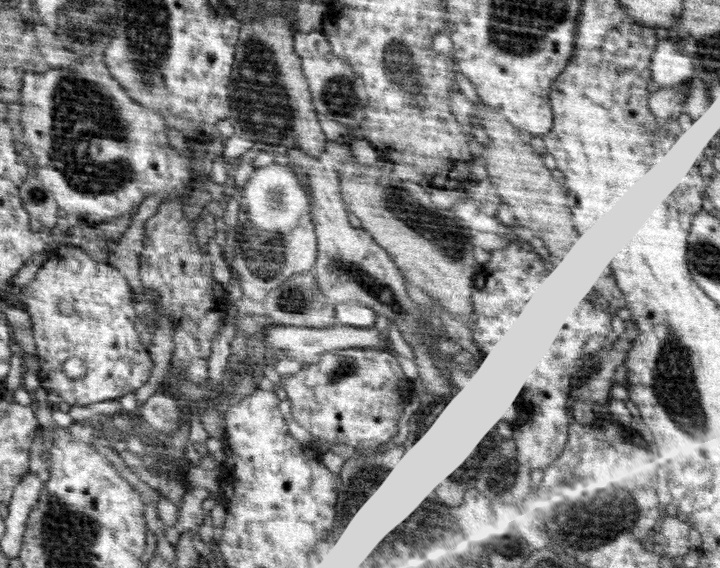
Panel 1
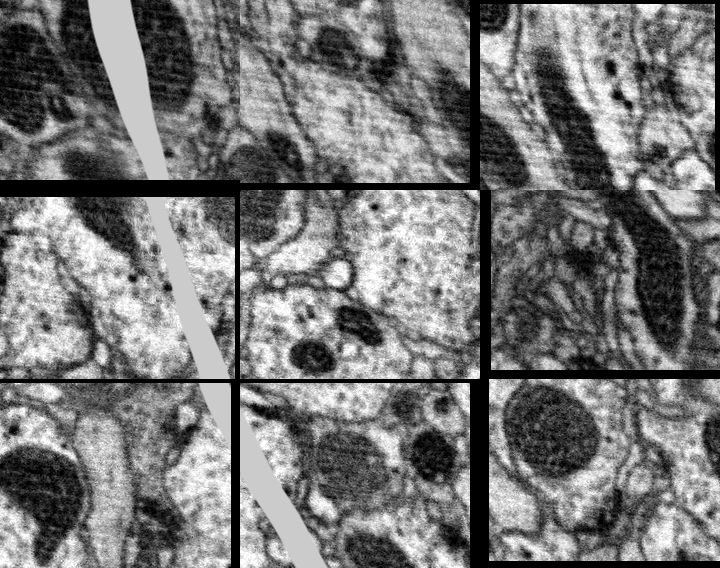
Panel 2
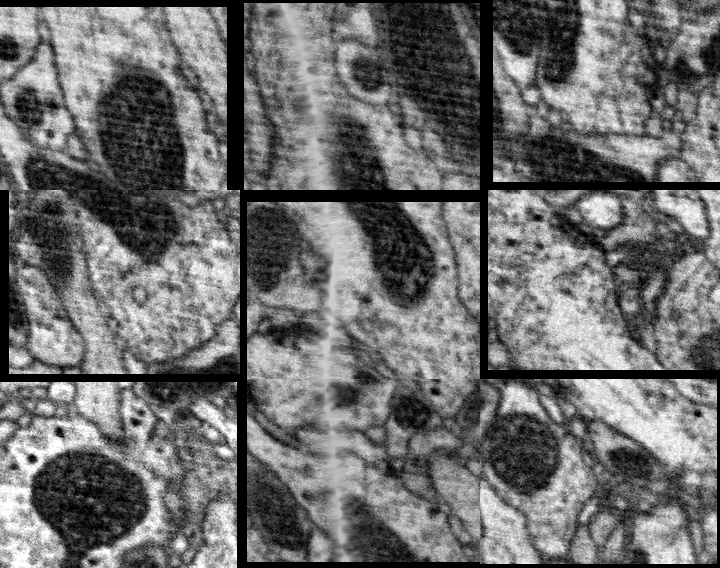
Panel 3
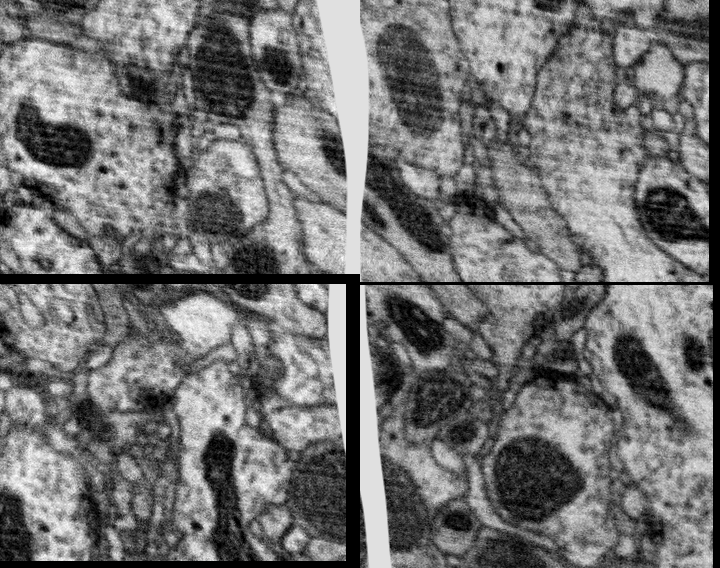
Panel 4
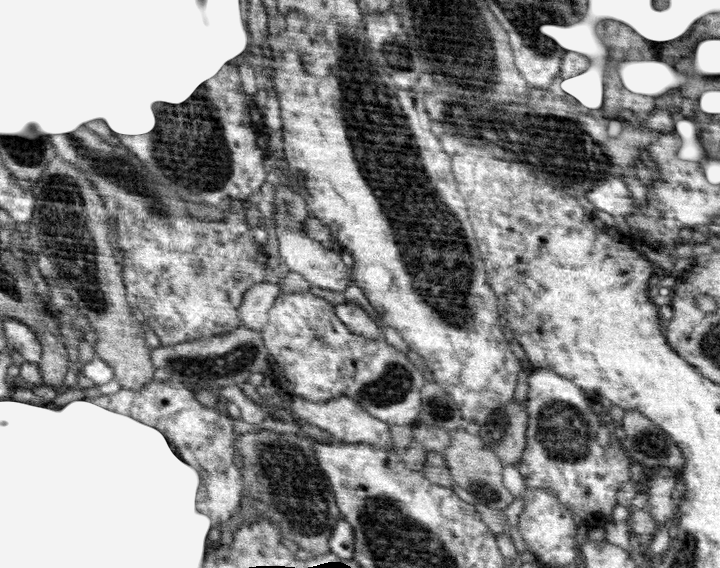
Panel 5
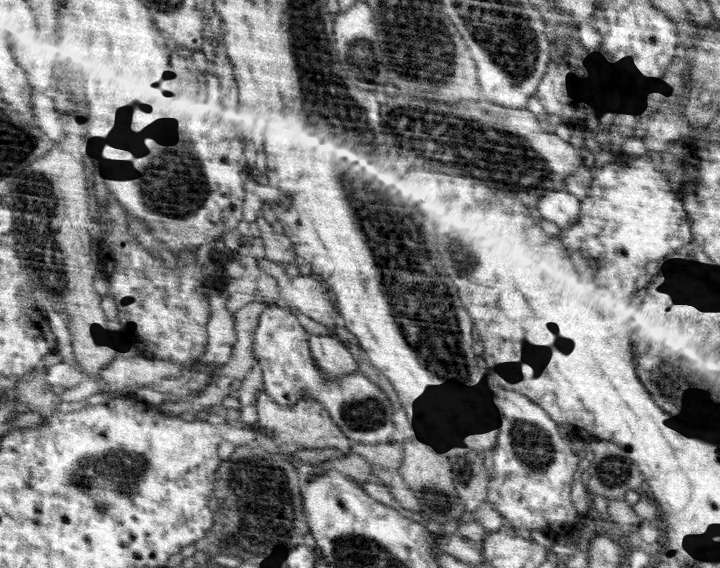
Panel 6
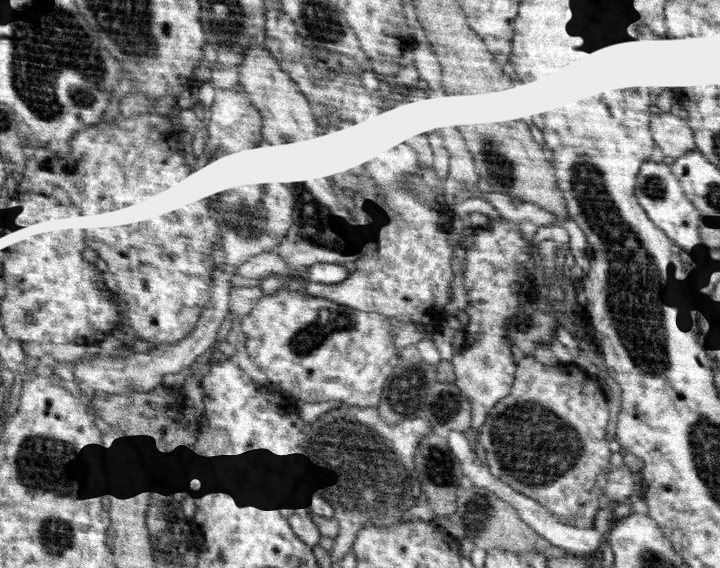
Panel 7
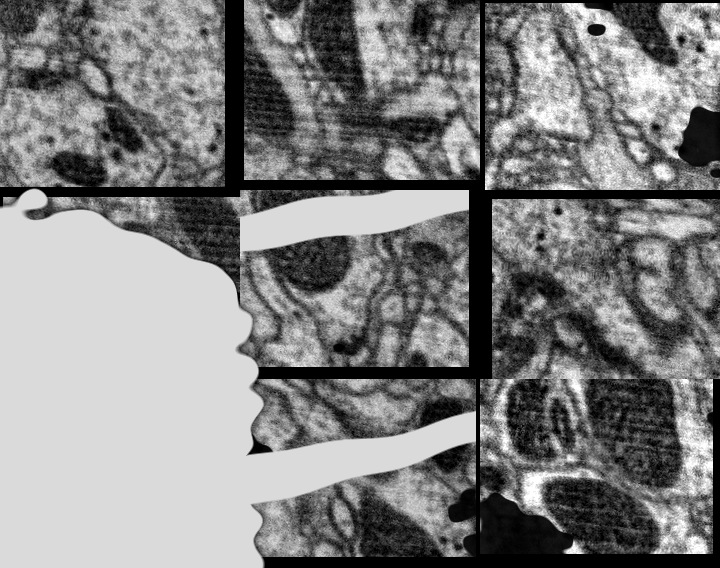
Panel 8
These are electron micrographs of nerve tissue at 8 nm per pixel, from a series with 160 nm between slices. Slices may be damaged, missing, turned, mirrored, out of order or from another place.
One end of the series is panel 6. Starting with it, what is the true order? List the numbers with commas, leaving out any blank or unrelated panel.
6, 5, 3, 8, 2, 7, 1, 4

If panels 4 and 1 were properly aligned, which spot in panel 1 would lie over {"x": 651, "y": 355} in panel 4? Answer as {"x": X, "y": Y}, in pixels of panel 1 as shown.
{"x": 688, "y": 391}

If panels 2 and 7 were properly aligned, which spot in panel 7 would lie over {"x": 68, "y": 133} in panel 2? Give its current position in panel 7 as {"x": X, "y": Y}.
{"x": 80, "y": 110}

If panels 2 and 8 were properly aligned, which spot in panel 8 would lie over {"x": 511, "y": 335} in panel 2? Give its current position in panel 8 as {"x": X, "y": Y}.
{"x": 522, "y": 336}

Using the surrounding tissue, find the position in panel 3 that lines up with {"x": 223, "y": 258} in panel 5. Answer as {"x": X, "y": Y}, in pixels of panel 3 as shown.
{"x": 202, "y": 272}

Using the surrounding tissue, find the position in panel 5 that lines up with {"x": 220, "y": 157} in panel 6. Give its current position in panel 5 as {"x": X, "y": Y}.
{"x": 240, "y": 141}

